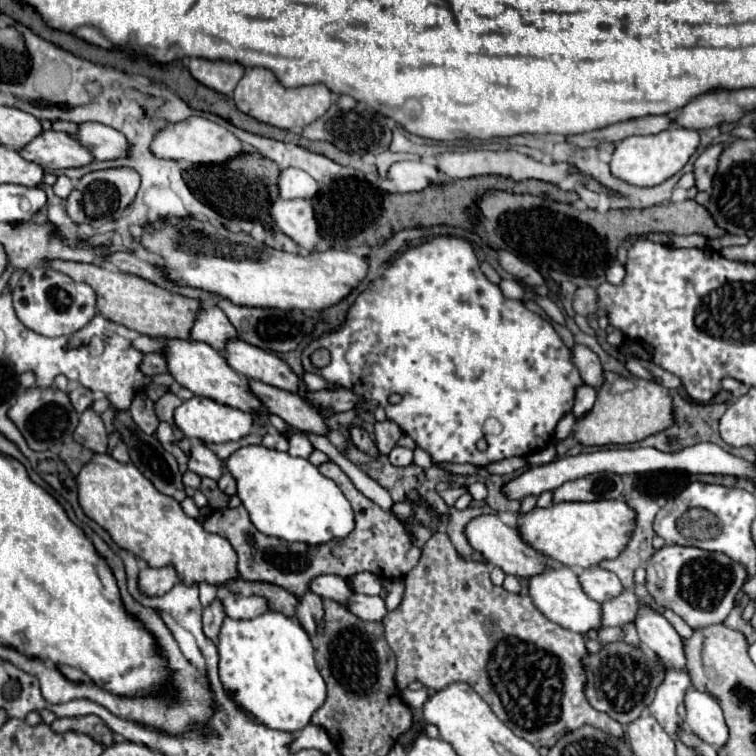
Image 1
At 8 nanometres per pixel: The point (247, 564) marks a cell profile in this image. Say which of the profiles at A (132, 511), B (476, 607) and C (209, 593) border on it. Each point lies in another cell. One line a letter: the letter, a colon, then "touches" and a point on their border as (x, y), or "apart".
A: touches (230, 544)
B: touches (416, 565)
C: apart

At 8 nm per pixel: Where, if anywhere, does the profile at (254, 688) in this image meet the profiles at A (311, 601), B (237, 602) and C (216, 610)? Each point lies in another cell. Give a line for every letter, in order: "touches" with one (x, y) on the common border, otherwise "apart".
A: touches (302, 627)
B: touches (247, 618)
C: touches (220, 628)

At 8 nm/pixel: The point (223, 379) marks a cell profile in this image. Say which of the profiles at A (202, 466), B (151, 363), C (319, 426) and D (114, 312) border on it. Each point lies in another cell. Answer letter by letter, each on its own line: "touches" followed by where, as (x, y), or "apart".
A: apart
B: touches (166, 362)
C: touches (258, 397)
D: touches (177, 338)

